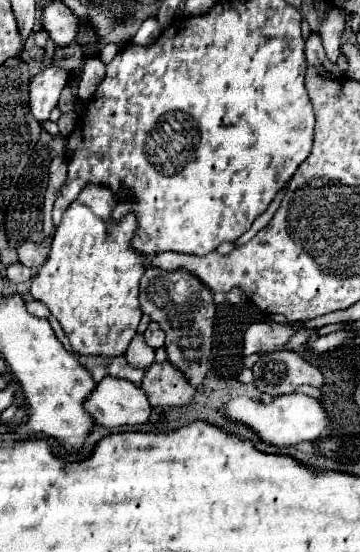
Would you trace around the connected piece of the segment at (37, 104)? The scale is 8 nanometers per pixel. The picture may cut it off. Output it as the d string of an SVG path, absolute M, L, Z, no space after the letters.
M48 66L30 80L30 110L38 122L48 120L52 108L58 104L62 90L70 82L70 72Z

